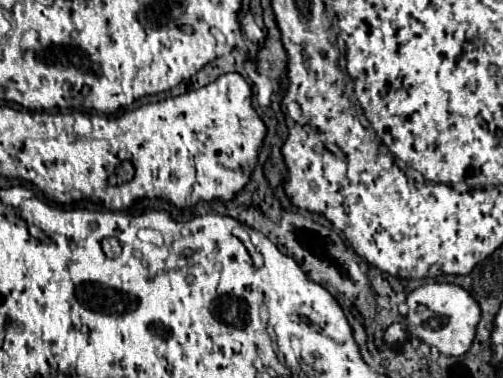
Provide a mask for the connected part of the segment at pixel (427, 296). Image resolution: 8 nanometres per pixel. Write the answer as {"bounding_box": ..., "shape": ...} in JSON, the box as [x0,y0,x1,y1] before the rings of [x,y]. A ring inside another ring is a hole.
{"bounding_box":[405,283,481,357],"shape":[[[429,283],[421,285],[407,295],[409,311],[405,315],[405,327],[411,327],[409,341],[419,339],[425,341],[429,347],[437,347],[439,353],[457,357],[463,355],[475,337],[475,327],[481,317],[481,309],[475,299],[461,287],[451,283]],[[413,321],[419,321],[413,325]]]}

